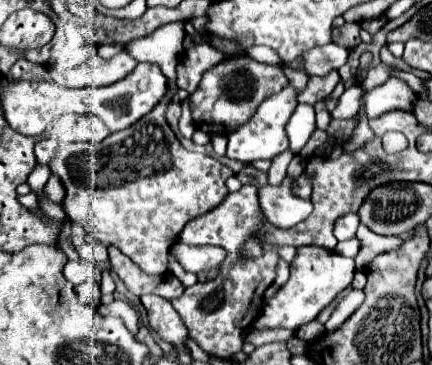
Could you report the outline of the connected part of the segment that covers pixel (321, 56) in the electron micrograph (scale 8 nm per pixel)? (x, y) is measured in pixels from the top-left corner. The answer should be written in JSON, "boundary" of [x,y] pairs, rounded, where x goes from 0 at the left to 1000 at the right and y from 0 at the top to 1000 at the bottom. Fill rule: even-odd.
{"boundary":[[[757,121],[743,132],[720,132],[711,142],[701,142],[697,159],[697,181],[711,203],[738,203],[738,208],[757,208],[766,192],[785,192],[799,164],[803,164],[803,137],[785,121]]]}

